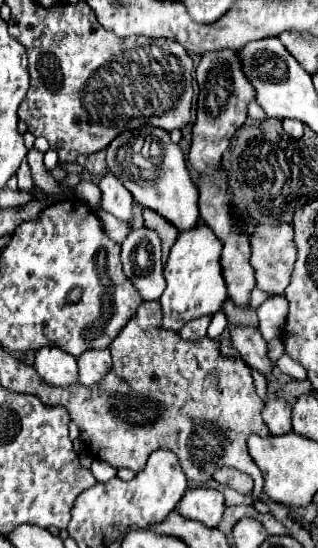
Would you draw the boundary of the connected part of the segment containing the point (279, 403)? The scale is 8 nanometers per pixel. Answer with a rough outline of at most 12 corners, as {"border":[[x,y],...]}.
{"border":[[280,396],[268,398],[264,422],[274,436],[292,430],[292,408]]}

